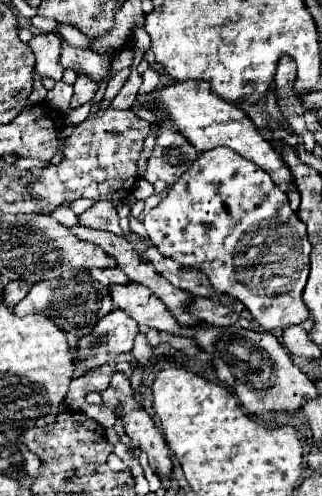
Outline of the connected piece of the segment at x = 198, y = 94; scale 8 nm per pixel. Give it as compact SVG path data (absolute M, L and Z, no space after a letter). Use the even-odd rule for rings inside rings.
M206 81L174 83L170 87L156 91L154 95L156 95L156 101L160 103L162 113L172 123L174 131L182 133L196 147L198 153L216 149L220 145L230 147L236 153L240 153L244 159L260 165L260 169L264 169L284 193L296 189L288 165L272 149L272 145L262 137L262 133L256 129L256 125L250 121L250 117L238 105L232 105L232 103L224 101L222 97L218 97L216 93L212 93L210 83L206 83Z

